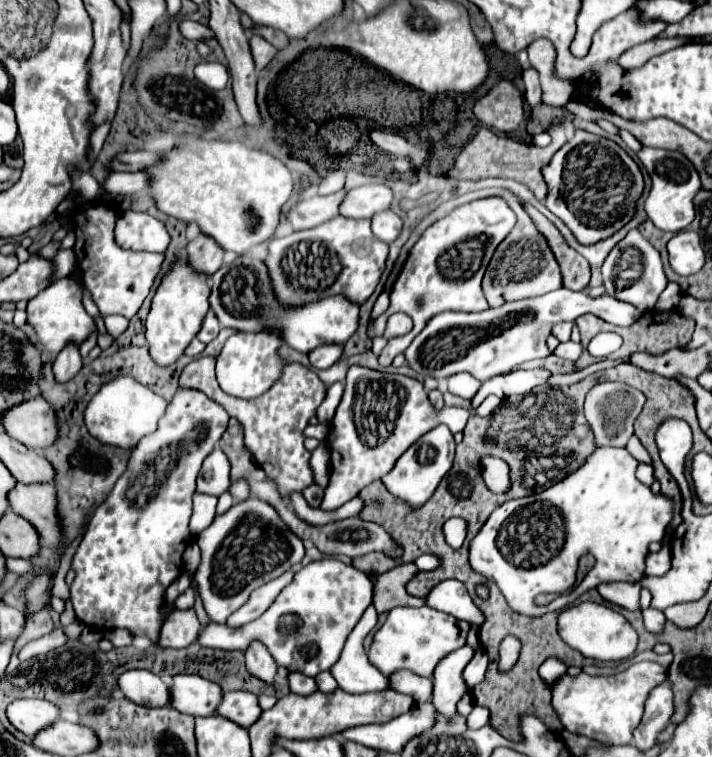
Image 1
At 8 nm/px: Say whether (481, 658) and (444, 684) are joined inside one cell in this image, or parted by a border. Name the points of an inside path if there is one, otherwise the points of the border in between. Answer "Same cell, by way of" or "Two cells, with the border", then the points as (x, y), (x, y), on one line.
Two cells, with the border (470, 689), (463, 678), (463, 672), (467, 664), (473, 659), (474, 650)

